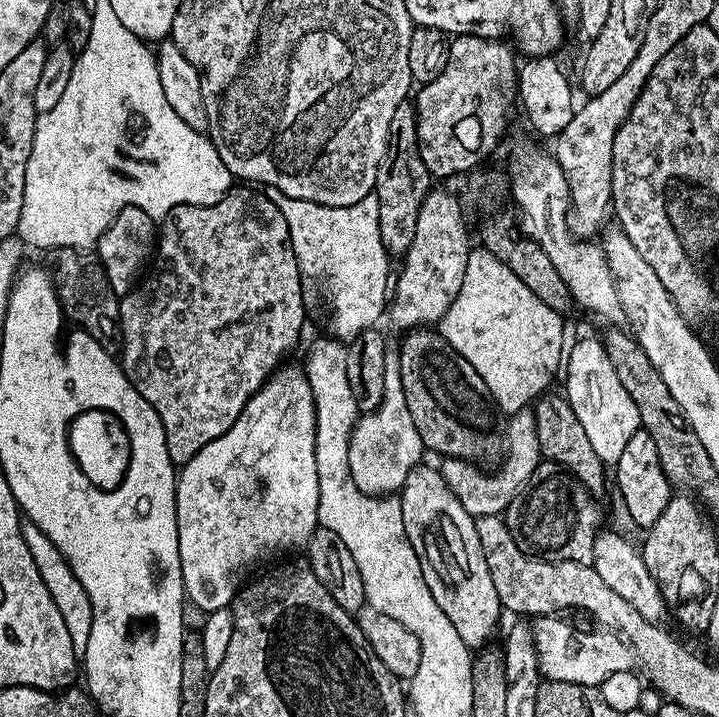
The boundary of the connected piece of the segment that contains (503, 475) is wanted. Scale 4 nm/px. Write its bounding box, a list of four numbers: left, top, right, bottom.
[438,408,541,518]

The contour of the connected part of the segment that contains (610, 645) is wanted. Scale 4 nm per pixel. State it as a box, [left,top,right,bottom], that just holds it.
[531,616,630,687]

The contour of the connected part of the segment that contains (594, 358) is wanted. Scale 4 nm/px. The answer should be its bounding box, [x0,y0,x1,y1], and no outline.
[566,339,641,465]

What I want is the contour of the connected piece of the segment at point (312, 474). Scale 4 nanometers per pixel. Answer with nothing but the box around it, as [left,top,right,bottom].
[176,366,320,614]

